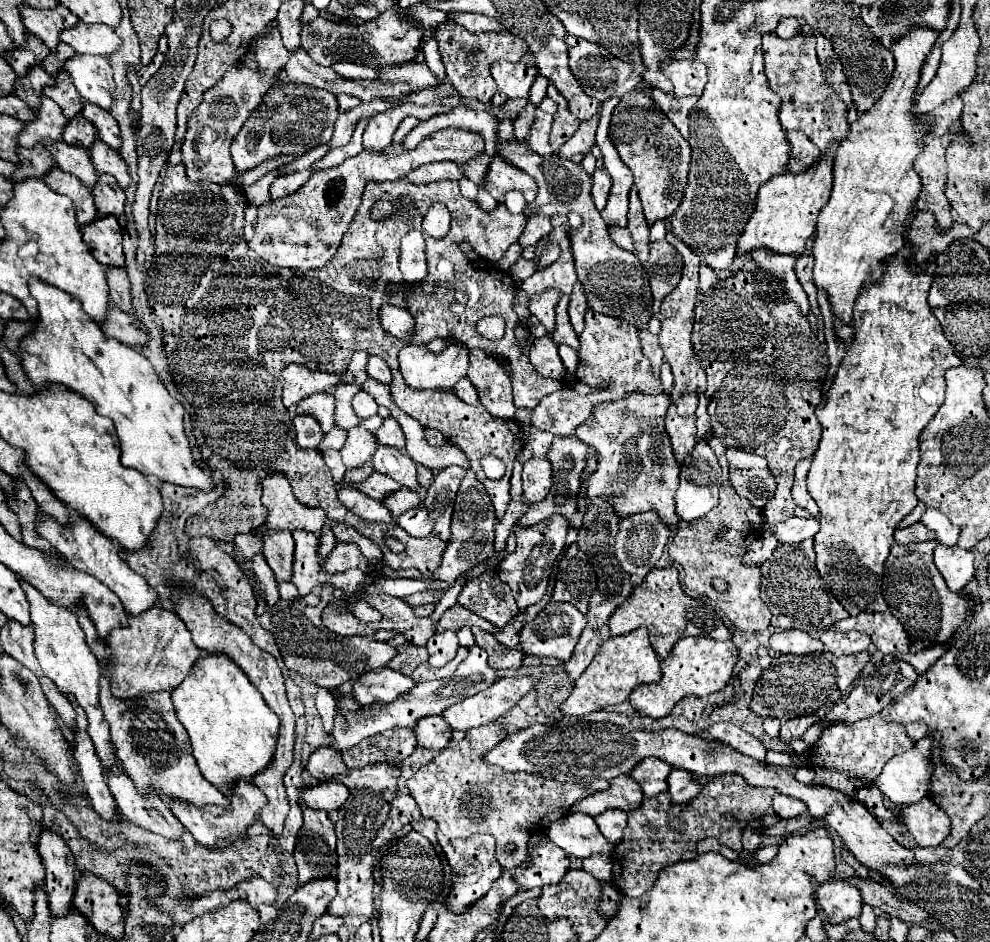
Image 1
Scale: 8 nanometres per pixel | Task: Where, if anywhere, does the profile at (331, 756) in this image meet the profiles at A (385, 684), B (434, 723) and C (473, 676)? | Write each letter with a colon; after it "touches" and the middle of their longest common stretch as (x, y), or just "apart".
A: apart
B: apart
C: touches (335, 749)

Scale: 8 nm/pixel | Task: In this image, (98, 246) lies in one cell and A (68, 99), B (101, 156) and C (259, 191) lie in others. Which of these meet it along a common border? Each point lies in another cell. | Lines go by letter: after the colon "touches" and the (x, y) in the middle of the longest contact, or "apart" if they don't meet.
A: apart
B: apart
C: apart

